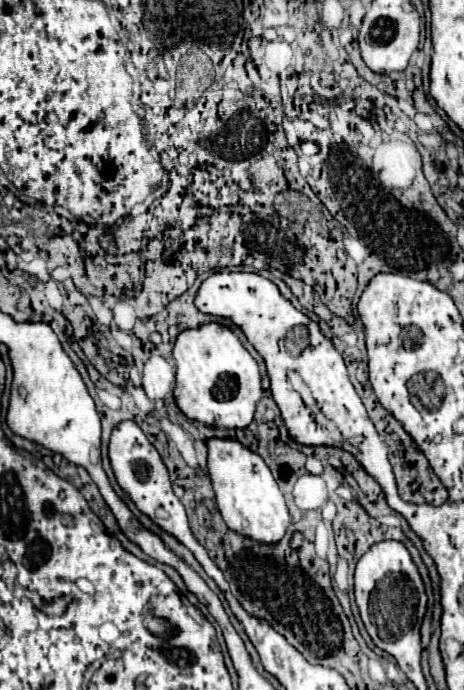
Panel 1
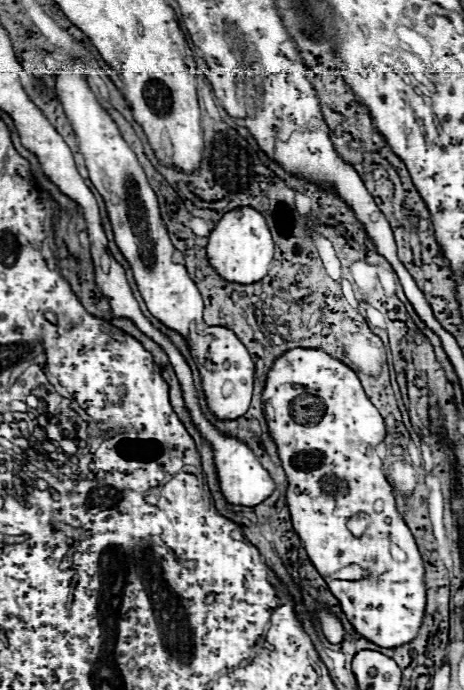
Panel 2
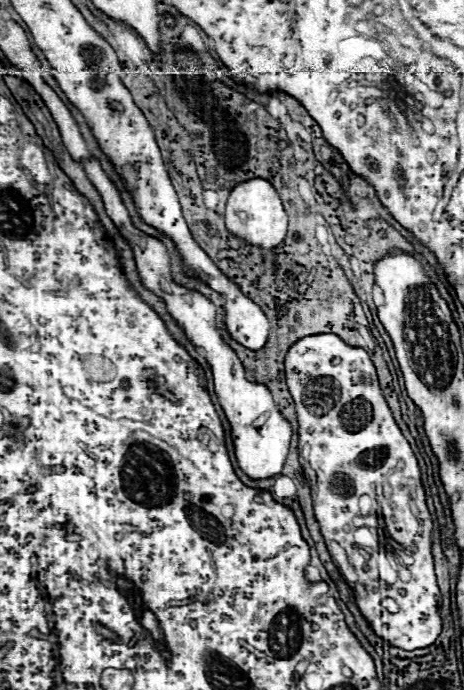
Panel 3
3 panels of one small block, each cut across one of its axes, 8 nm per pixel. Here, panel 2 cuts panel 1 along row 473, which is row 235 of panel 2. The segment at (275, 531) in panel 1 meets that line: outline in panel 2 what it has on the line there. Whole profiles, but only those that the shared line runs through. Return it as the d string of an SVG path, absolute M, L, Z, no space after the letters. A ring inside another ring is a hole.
M248 206L224 214L224 218L208 236L206 256L210 266L218 272L218 276L222 276L222 280L236 284L254 284L262 280L268 274L274 256L274 242L264 216Z

